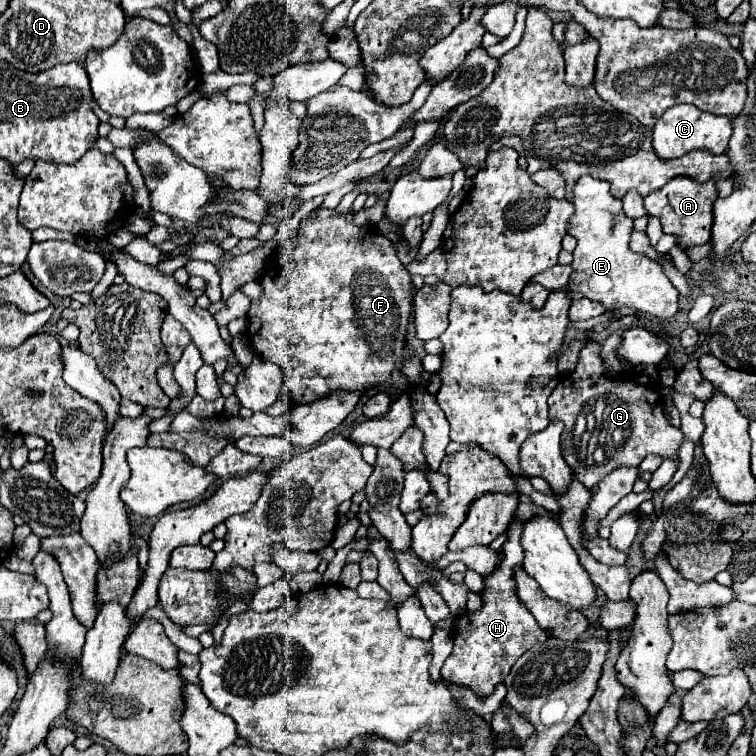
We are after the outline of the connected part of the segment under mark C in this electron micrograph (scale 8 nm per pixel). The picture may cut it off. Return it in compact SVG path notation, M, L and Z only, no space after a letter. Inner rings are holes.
M675 105L673 109L667 109L653 127L653 151L657 157L663 157L663 161L671 161L677 157L683 157L689 151L705 149L709 153L725 153L729 137L731 137L731 119L725 115L711 115L695 105Z

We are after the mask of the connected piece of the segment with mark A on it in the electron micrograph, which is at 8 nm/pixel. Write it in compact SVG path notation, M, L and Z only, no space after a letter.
M673 177L667 185L645 197L645 209L649 211L649 215L661 219L665 233L679 235L681 247L693 247L693 245L703 245L711 239L711 223L713 223L711 207L717 197L719 195L715 189L715 181L707 181L701 185L687 177Z

